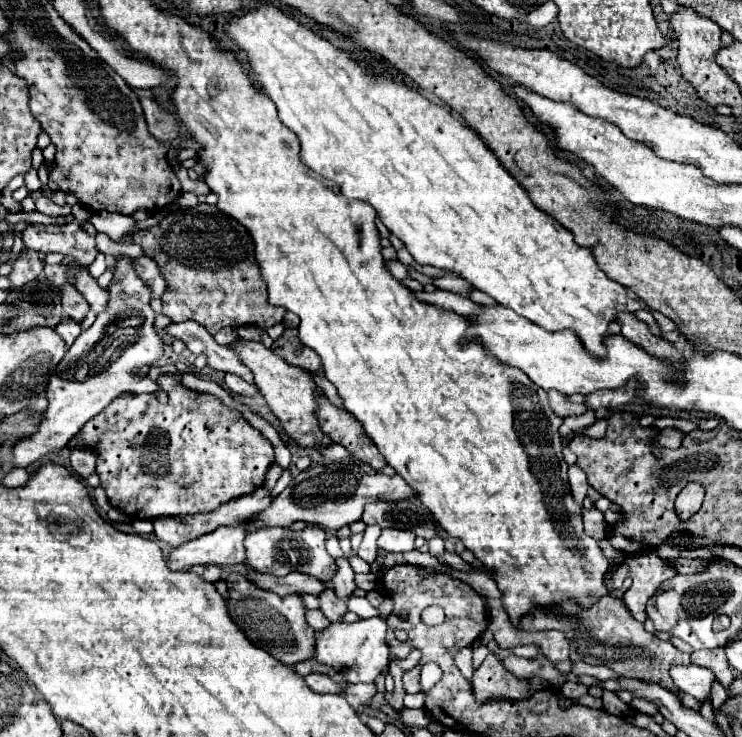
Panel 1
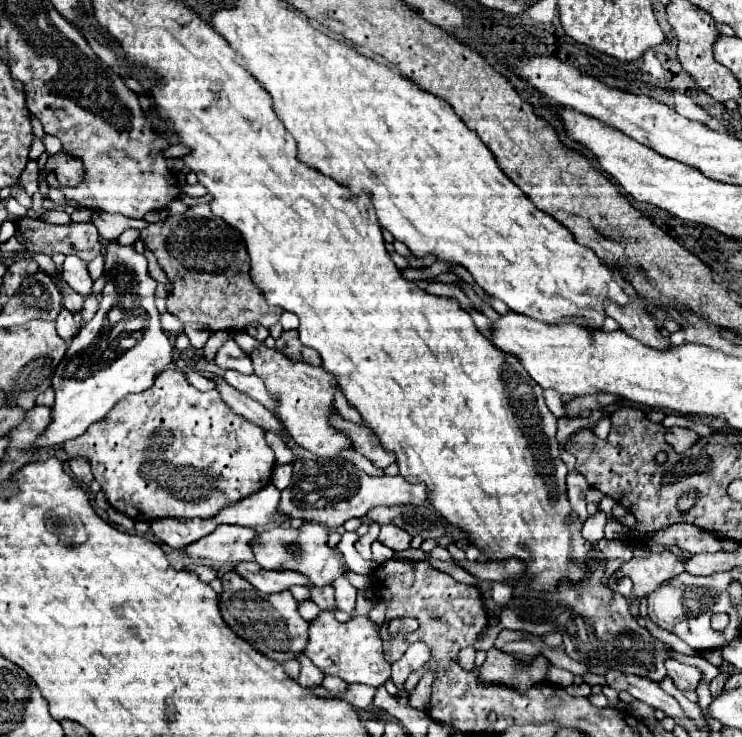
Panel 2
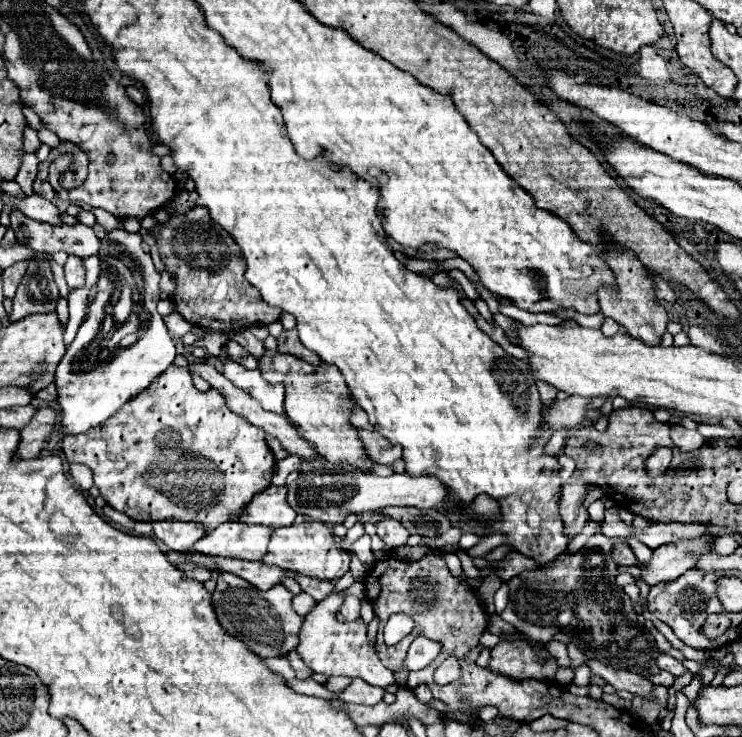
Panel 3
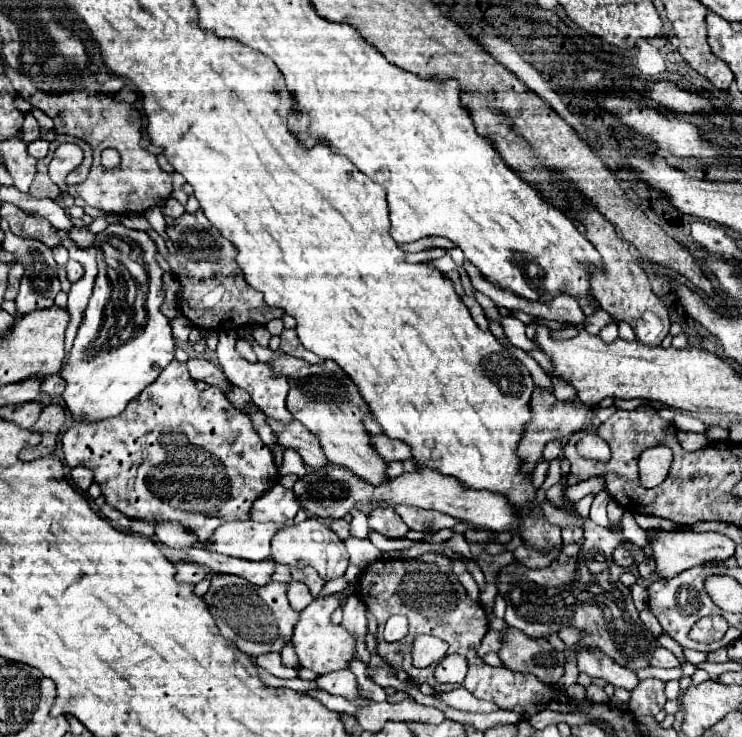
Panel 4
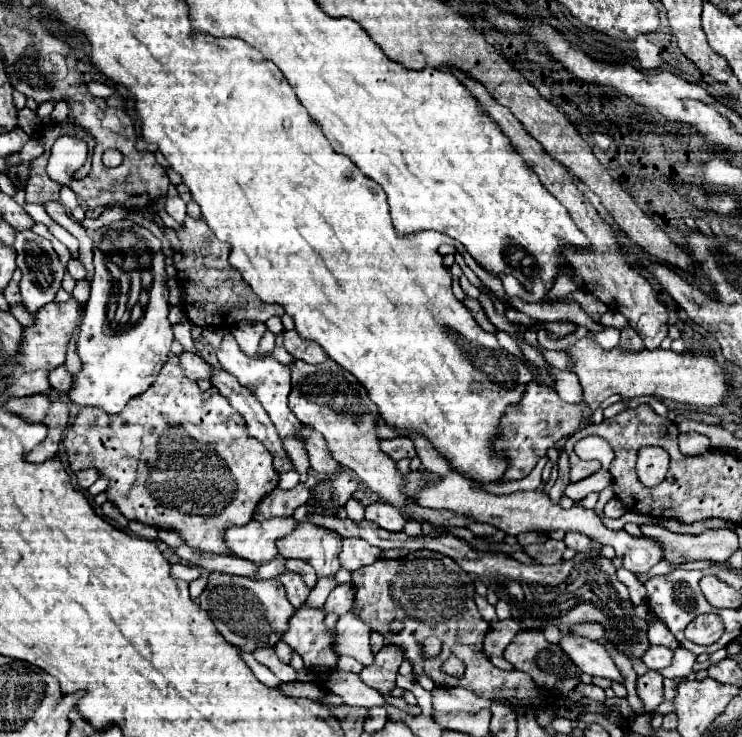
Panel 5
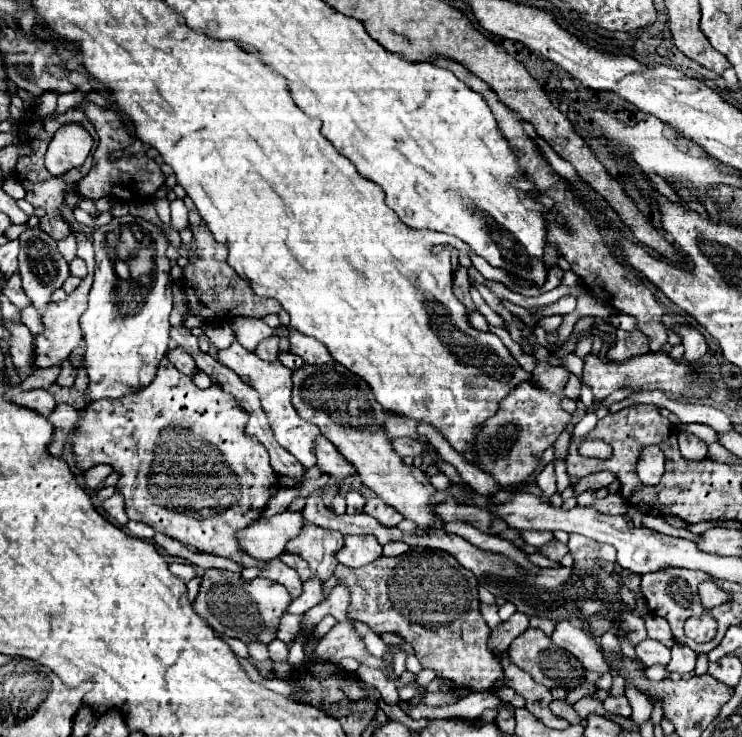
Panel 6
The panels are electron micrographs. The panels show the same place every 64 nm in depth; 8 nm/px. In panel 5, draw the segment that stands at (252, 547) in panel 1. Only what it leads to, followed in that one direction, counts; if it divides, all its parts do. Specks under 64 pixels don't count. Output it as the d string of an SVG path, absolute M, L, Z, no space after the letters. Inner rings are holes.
M300 522L296 534L288 534L288 538L280 540L280 556L300 558L308 562L318 576L334 578L334 574L340 570L340 542L340 534L312 522Z

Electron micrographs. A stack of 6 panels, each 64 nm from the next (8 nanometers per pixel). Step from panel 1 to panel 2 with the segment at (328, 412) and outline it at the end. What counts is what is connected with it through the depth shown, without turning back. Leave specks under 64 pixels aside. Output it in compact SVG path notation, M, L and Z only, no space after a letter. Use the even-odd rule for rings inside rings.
M336 414L336 426L340 426L340 430L344 430L348 434L348 438L352 438L352 444L356 446L356 452L360 452L368 460L372 460L378 468L386 468L396 460L392 452L382 448L378 436L368 426L352 424L352 422L344 420L340 414Z

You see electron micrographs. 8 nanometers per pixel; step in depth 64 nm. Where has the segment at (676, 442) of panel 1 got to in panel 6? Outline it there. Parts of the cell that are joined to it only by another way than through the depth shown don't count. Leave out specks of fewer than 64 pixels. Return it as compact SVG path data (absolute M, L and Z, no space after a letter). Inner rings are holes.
M678 434L678 444L680 444L682 458L692 460L692 462L698 462L698 460L706 458L708 446L696 436L692 436L692 434Z

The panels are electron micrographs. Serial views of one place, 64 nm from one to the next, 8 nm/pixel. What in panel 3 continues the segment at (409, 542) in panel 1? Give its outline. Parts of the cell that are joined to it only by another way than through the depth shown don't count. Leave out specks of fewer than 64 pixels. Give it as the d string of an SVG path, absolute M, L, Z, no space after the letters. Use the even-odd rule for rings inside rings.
M384 518L380 522L374 524L376 528L376 534L384 540L386 546L390 548L400 548L400 546L406 546L406 540L408 540L408 530L404 530L404 526L400 522L396 522L394 518Z

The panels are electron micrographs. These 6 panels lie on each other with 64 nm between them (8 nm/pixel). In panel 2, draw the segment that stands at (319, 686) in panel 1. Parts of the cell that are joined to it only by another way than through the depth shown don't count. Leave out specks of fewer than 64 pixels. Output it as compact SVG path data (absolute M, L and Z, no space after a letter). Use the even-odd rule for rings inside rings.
M298 654L296 658L300 662L300 676L298 676L298 684L300 686L314 686L314 684L320 684L324 674L316 668L312 668L312 662L308 662L308 658L304 658L304 654Z

